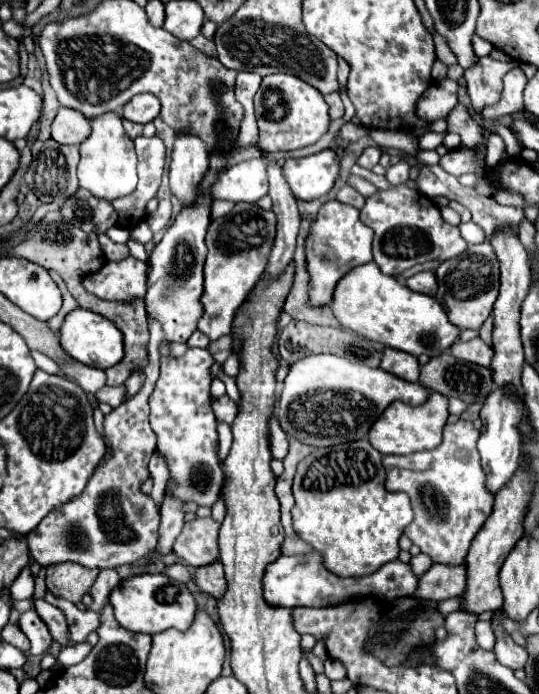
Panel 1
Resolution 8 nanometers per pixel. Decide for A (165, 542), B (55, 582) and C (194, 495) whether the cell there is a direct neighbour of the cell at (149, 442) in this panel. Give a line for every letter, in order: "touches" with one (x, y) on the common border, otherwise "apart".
A: touches (158, 532)
B: touches (75, 562)
C: touches (148, 406)

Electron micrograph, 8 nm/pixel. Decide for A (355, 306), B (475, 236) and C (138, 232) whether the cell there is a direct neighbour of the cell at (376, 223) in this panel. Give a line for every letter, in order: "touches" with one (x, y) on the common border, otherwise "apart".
A: touches (381, 270)
B: touches (462, 236)
C: apart

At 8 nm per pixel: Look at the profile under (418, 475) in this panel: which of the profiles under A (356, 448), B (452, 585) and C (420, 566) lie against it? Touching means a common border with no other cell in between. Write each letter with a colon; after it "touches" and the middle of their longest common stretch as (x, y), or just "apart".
A: touches (398, 491)
B: touches (447, 565)
C: touches (428, 557)

